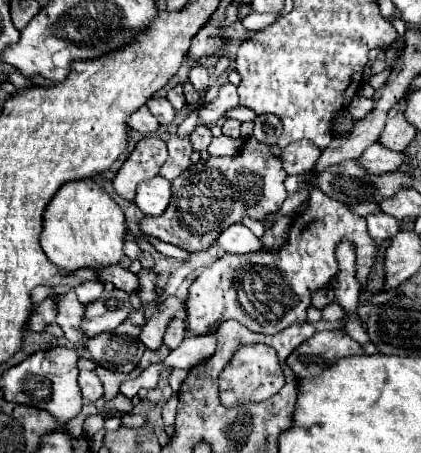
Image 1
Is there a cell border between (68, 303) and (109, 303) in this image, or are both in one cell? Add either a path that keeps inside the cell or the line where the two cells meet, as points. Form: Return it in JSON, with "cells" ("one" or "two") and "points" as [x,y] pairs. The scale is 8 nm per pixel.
{"cells":"two","points":[[84,306],[84,319],[82,320],[80,328],[81,331],[84,332],[84,334],[86,336],[89,336],[90,338]]}

